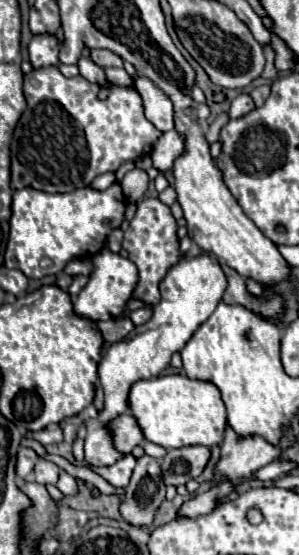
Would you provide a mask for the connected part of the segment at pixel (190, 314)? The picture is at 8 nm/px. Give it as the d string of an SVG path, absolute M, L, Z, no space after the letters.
M198 252L196 256L184 254L176 266L172 266L160 282L160 302L152 308L152 318L136 326L124 340L108 346L102 362L98 364L100 384L104 388L104 410L98 412L98 418L86 422L86 438L84 438L84 460L94 468L114 464L122 454L114 448L110 432L106 424L118 414L128 410L128 392L130 386L138 380L156 378L168 364L174 352L180 352L194 330L208 320L214 312L222 294L226 290L226 274L216 256L208 252Z

